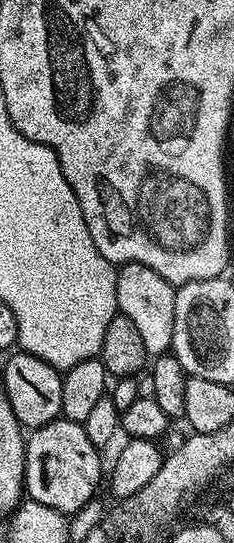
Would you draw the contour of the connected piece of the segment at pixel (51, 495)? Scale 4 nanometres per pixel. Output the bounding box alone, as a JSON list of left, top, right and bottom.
[25,418,105,513]

